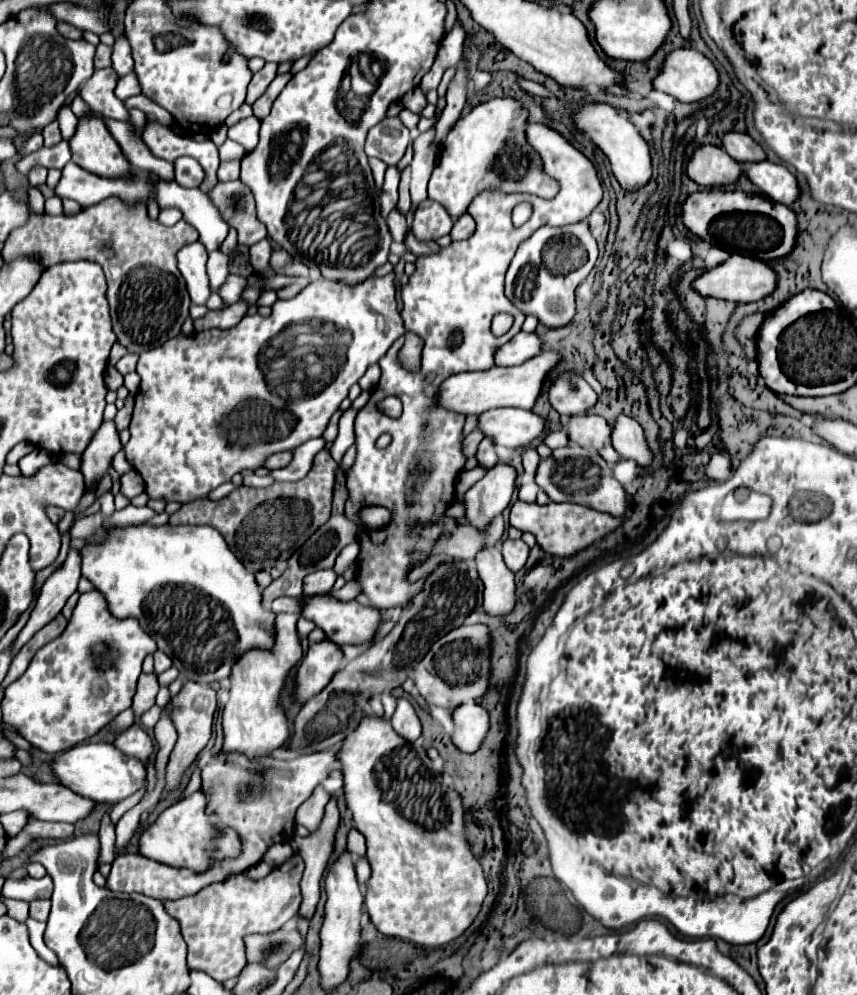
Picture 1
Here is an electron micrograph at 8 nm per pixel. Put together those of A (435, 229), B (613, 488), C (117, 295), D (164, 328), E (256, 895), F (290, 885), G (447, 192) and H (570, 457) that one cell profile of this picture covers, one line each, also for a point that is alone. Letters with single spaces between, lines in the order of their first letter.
A
B H
C D
E F
G

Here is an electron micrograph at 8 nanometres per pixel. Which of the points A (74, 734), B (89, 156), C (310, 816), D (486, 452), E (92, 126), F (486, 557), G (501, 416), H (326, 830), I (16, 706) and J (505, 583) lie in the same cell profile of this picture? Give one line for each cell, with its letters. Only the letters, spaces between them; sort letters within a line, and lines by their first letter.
A I
B E
C
D
F J
G
H

